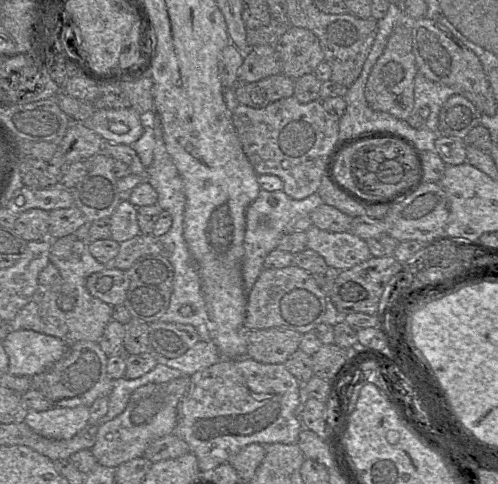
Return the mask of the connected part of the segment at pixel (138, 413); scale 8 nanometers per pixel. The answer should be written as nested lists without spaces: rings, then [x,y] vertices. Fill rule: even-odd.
[[[190,376],[138,387],[131,394],[122,413],[105,423],[99,423],[96,442],[90,449],[97,463],[116,468],[124,462],[143,457],[152,441],[172,434],[177,422],[177,406],[188,391]]]

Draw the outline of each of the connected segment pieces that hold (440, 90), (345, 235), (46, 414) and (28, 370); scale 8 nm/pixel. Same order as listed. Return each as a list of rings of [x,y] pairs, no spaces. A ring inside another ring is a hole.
[[[418,72],[414,79],[414,105],[412,114],[418,114],[423,106],[430,108],[430,115],[426,121],[427,128],[439,133],[439,113],[444,103],[454,94],[463,94],[457,87],[450,87],[442,83],[427,79]]]
[[[312,225],[305,233],[307,248],[318,253],[328,267],[348,270],[372,257],[366,240],[352,232],[329,232]]]
[[[52,406],[45,411],[28,410],[24,422],[37,434],[49,439],[70,439],[89,420],[89,407],[65,408]]]
[[[32,330],[11,331],[2,345],[9,358],[7,372],[23,376],[44,372],[67,350],[63,340]]]

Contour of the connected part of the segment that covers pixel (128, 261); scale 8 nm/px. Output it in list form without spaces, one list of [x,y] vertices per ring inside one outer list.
[[[139,234],[120,243],[119,253],[110,266],[127,271],[138,258],[149,254],[165,257],[165,248],[158,237],[152,234]]]

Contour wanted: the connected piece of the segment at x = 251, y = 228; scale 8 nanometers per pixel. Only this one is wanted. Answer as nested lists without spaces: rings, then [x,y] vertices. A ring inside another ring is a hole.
[[[260,189],[260,192],[259,192],[257,198],[251,203],[251,205],[246,210],[246,231],[245,231],[244,242],[243,242],[244,255],[243,255],[243,258],[242,258],[242,269],[241,269],[243,287],[244,287],[244,290],[245,290],[246,297],[247,297],[248,291],[252,289],[252,287],[254,286],[255,282],[257,281],[259,275],[262,273],[262,271],[264,269],[264,260],[265,260],[266,256],[272,250],[276,249],[279,240],[281,239],[281,237],[285,233],[296,232],[296,231],[291,231],[291,221],[293,219],[296,219],[297,217],[302,217],[304,215],[310,215],[313,210],[315,210],[317,207],[319,207],[322,204],[323,204],[323,200],[321,199],[321,197],[319,196],[318,193],[314,193],[314,194],[308,196],[307,198],[305,198],[303,200],[295,200],[295,199],[289,197],[283,190],[280,190],[280,191],[266,191],[266,190]]]

